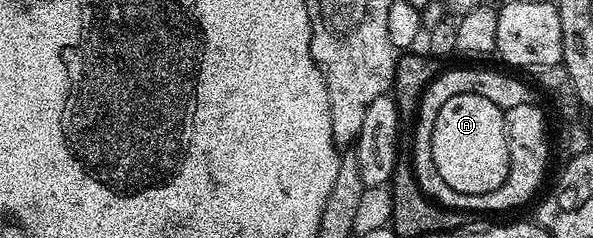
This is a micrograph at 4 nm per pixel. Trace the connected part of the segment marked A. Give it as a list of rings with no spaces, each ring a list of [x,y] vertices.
[[[458,94],[438,111],[432,134],[433,158],[443,181],[451,190],[462,194],[487,194],[506,181],[508,168],[508,139],[504,129],[504,109],[494,106],[482,94]]]

